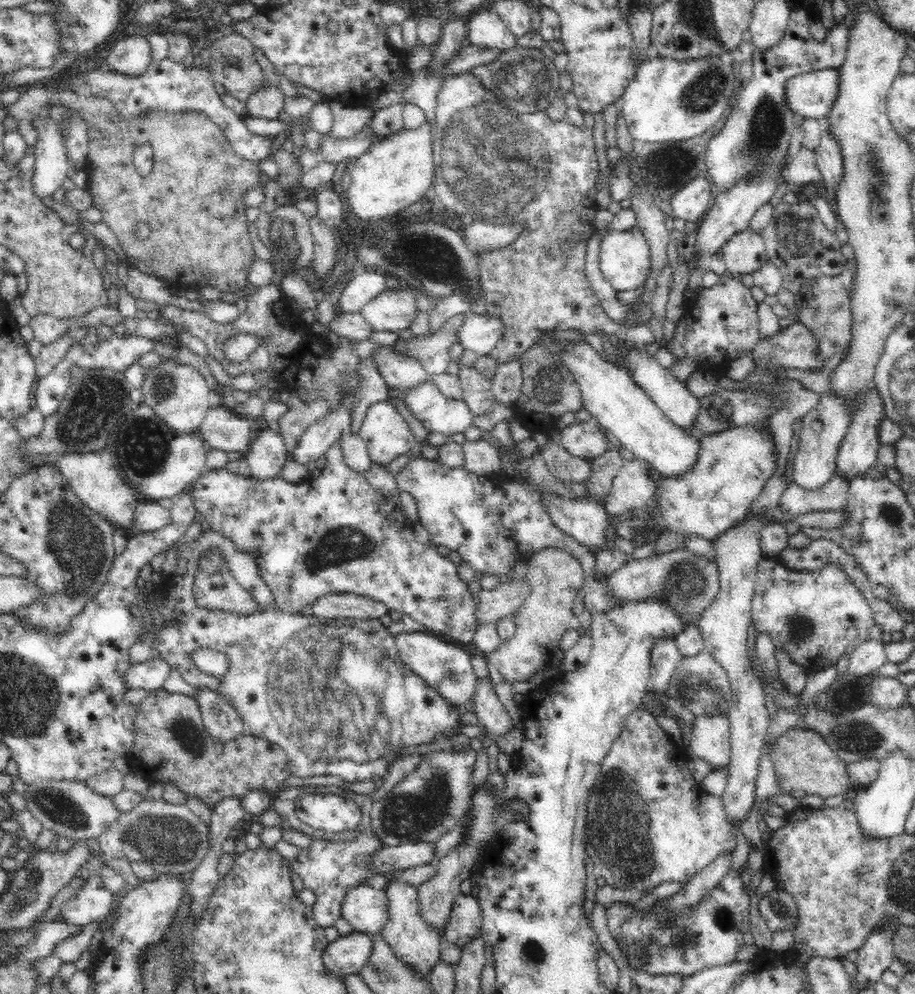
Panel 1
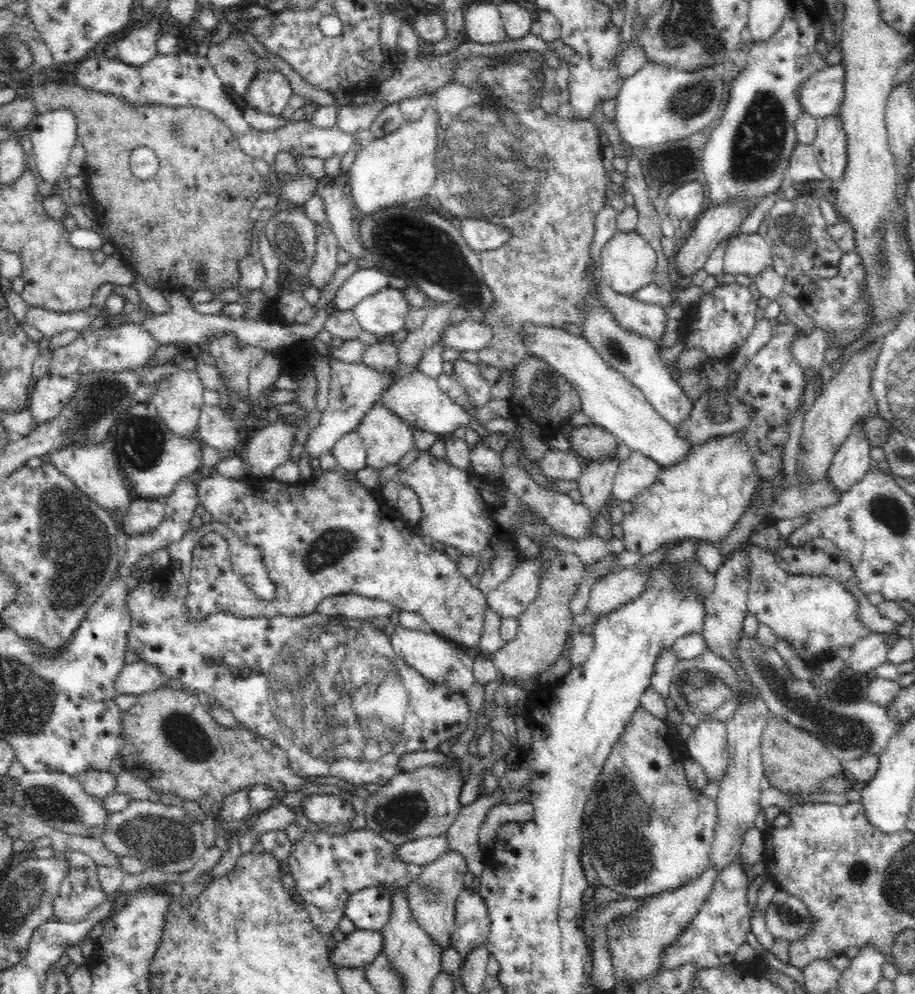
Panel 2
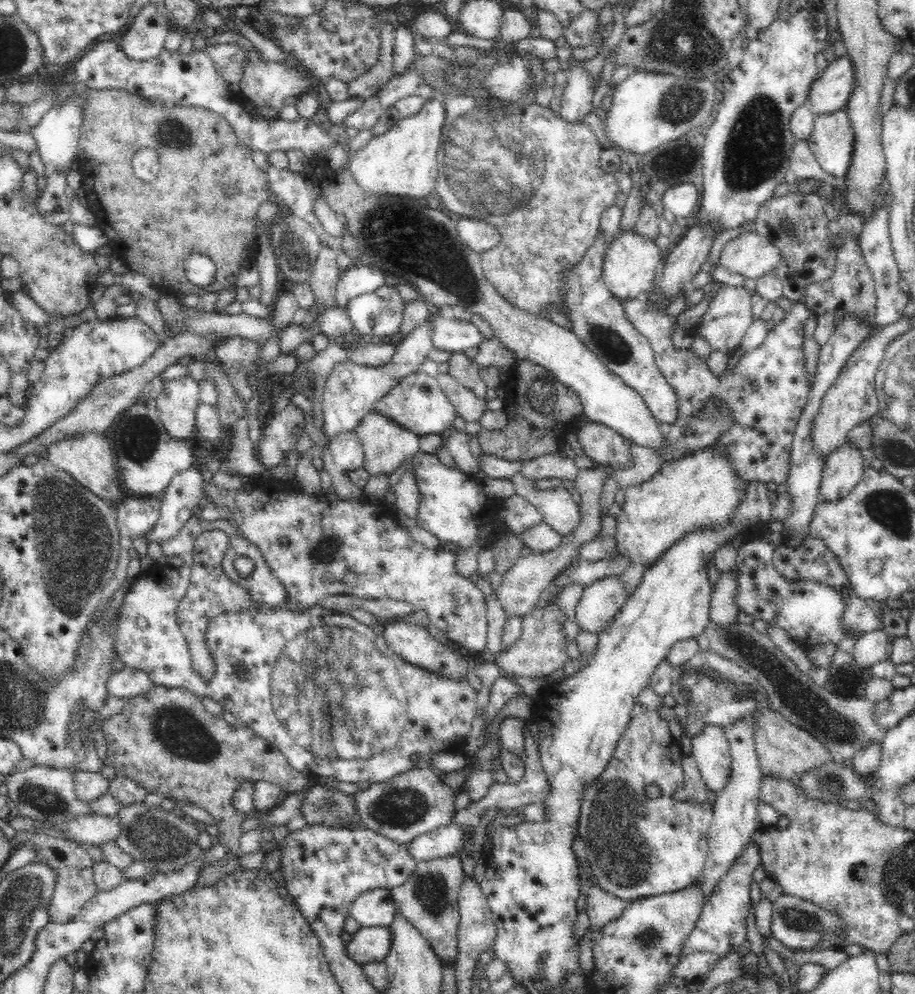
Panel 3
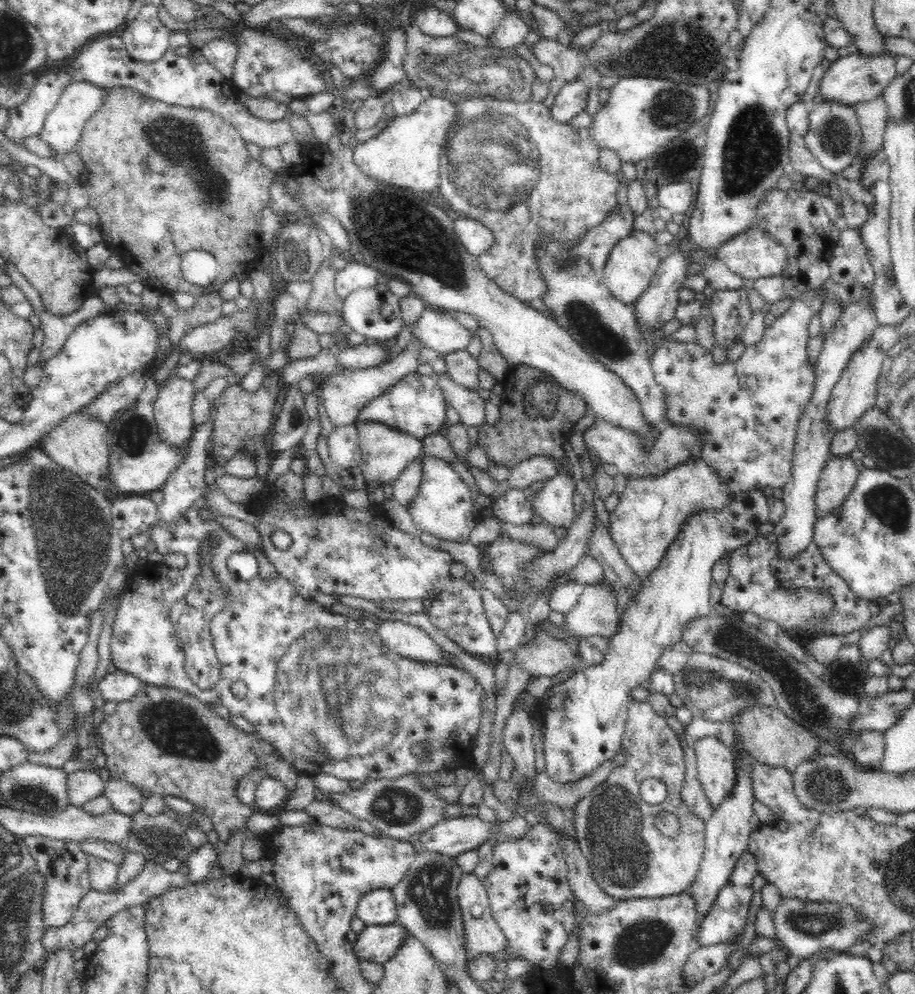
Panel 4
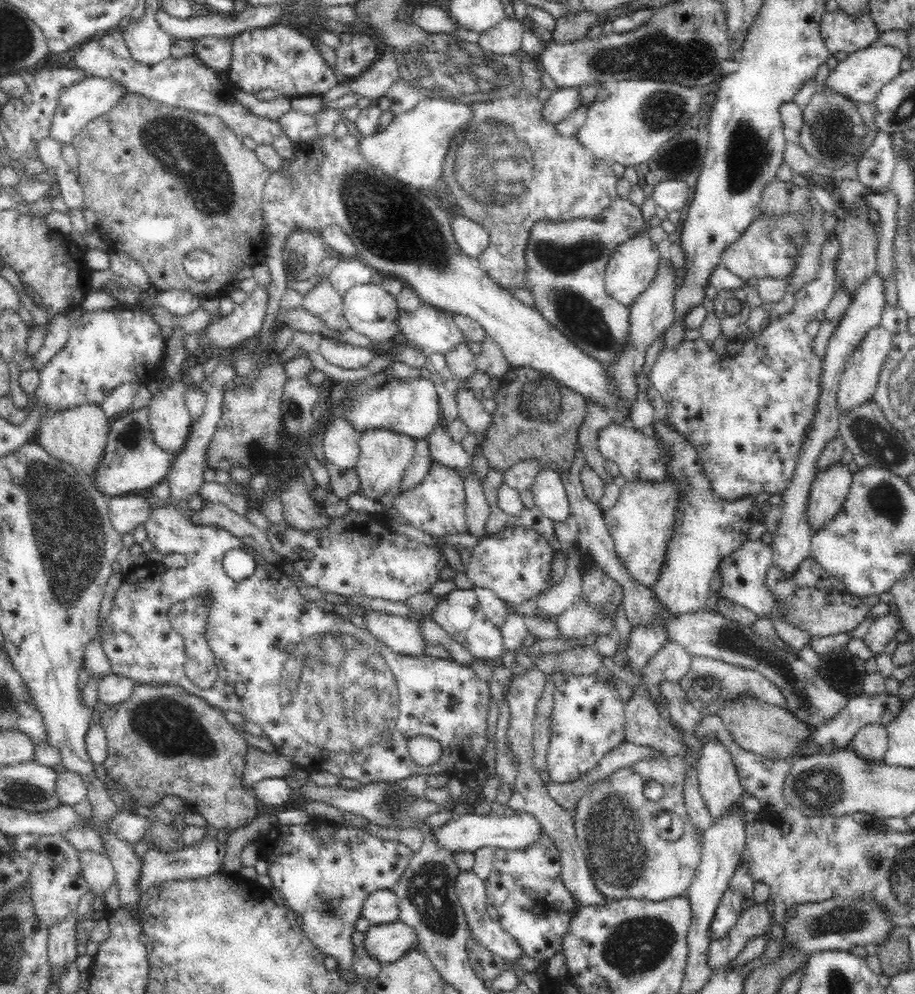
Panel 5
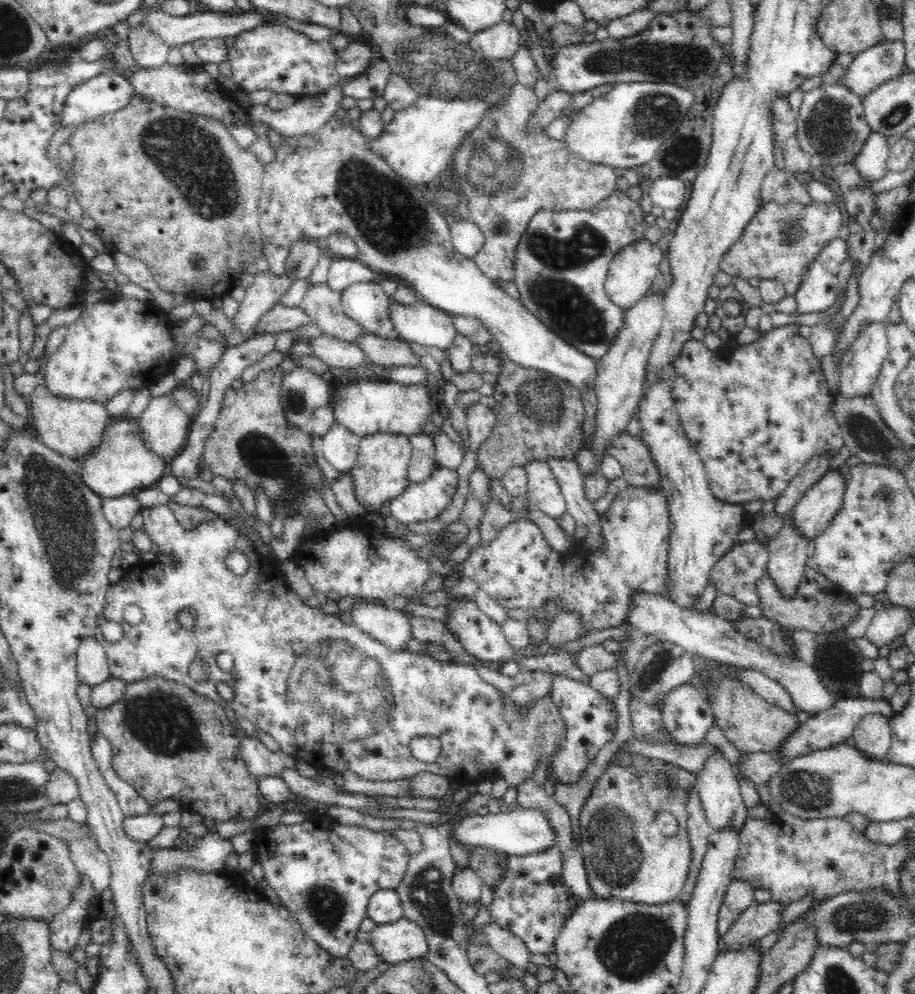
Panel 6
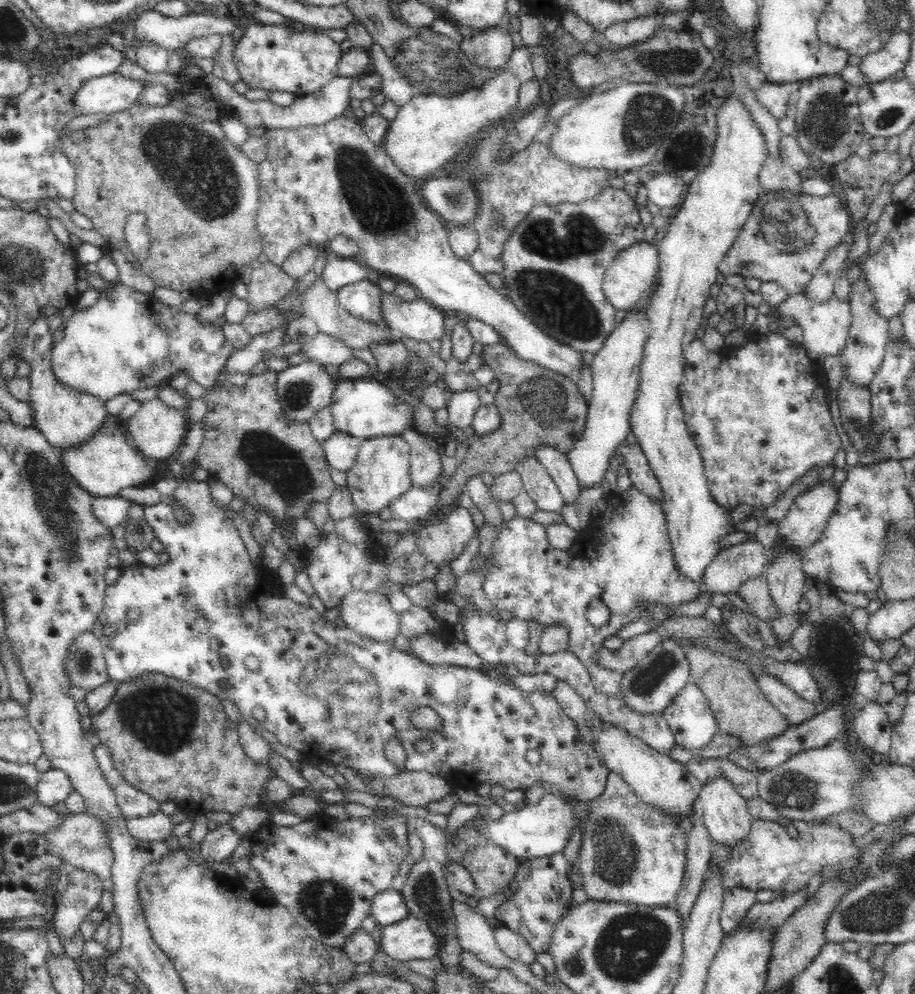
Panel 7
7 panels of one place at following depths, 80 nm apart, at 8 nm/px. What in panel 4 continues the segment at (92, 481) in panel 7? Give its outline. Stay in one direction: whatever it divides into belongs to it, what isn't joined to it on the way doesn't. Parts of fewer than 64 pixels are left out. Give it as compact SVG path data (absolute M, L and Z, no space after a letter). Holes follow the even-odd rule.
M148 379L136 404L120 412L115 420L107 425L110 440L108 451L111 452L110 485L112 491L116 491L116 496L150 496L153 492L162 490L168 476L184 461L186 454L172 444L164 443L160 437L154 412L158 392L152 379Z

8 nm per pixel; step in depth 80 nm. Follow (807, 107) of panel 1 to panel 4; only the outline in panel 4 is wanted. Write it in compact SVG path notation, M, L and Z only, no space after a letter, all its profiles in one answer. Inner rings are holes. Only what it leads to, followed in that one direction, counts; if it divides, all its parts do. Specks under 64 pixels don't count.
M884 52L884 55L876 55L871 59L856 53L839 56L825 70L814 100L836 101L846 105L868 102L868 100L874 100L896 76L894 56L890 52Z

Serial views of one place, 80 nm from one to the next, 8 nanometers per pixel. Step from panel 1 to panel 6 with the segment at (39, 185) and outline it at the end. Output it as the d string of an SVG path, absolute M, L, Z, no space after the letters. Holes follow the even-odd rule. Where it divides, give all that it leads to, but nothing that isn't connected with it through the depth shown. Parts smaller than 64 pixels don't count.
M112 70L89 78L82 84L74 86L66 94L60 129L67 126L76 128L78 125L91 123L104 114L121 110L134 95L135 92L132 89L132 85L124 77L118 75L118 73L114 73Z

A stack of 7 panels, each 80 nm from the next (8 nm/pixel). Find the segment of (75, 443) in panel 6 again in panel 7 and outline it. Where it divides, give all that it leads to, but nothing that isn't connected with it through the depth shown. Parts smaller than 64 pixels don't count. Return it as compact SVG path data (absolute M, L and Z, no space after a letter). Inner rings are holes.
M58 311L51 316L38 317L23 338L23 352L20 356L26 365L31 367L29 374L31 391L28 403L32 409L32 424L44 434L49 446L62 451L84 446L90 438L94 438L94 434L106 422L109 415L104 401L90 394L74 391L64 383L56 381L52 373L52 334L68 320L69 311Z

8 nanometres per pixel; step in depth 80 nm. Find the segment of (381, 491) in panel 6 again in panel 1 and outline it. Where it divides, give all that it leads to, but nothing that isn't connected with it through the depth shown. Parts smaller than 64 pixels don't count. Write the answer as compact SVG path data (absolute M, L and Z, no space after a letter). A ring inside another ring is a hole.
M388 399L378 400L368 407L359 435L366 443L372 462L382 466L389 466L396 457L408 453L417 444L409 424Z

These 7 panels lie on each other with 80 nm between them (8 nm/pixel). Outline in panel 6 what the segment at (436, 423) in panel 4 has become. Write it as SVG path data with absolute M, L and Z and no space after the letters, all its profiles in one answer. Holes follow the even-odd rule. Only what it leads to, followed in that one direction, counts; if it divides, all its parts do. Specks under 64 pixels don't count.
M365 378L347 382L342 381L334 399L335 421L344 425L350 432L362 438L366 434L392 432L410 435L422 434L430 423L431 414L436 411L437 395L430 391L430 383L402 385L398 382L382 380L368 382Z

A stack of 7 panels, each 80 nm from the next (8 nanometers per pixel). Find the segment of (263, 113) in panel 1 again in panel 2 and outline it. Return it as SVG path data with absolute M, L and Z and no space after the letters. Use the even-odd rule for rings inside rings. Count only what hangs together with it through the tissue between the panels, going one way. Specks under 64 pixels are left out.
M258 71L246 89L244 100L246 107L278 117L292 94L292 87L282 73Z

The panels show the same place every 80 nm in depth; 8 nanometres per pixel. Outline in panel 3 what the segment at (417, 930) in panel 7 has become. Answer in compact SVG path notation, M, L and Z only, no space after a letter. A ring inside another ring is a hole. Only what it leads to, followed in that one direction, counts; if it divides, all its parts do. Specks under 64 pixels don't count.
M361 927L346 943L346 955L352 962L364 965L373 961L385 961L392 936L388 927Z

